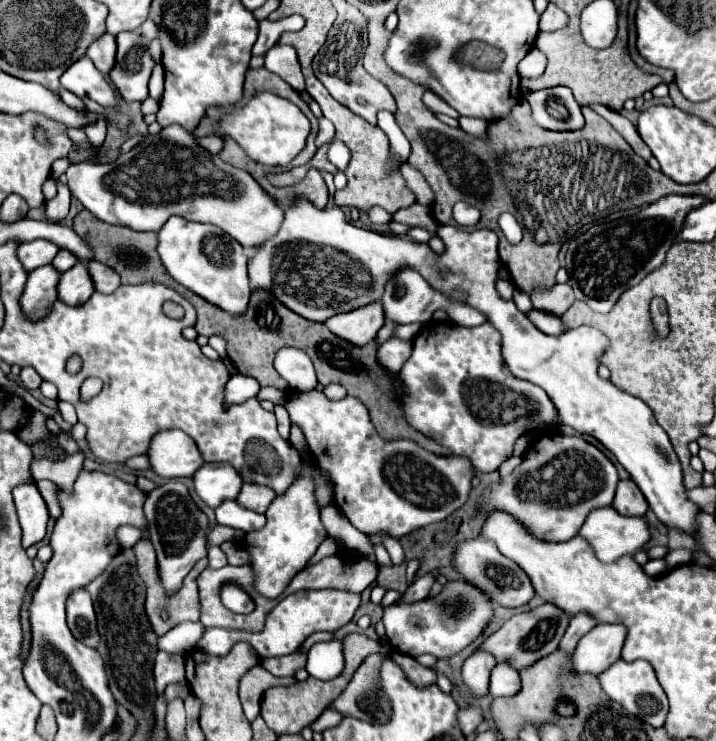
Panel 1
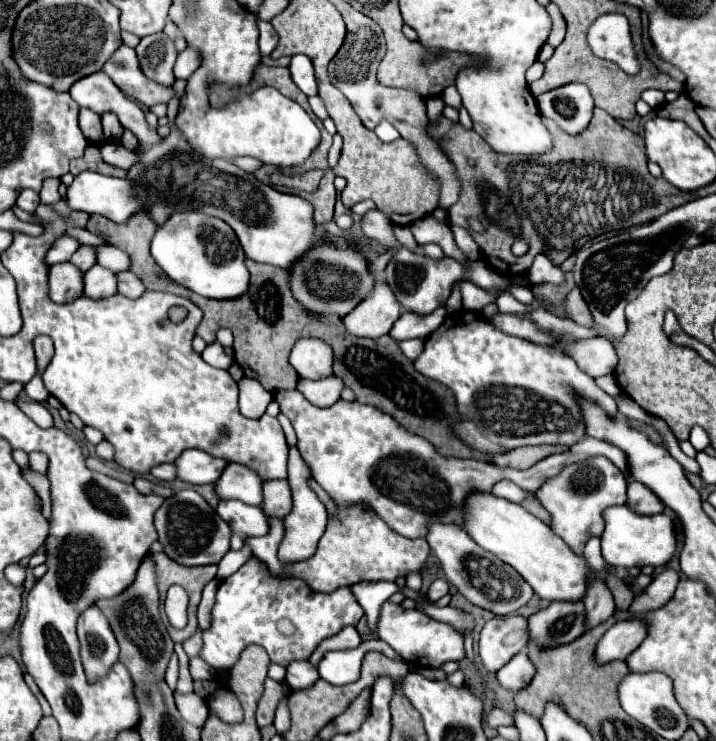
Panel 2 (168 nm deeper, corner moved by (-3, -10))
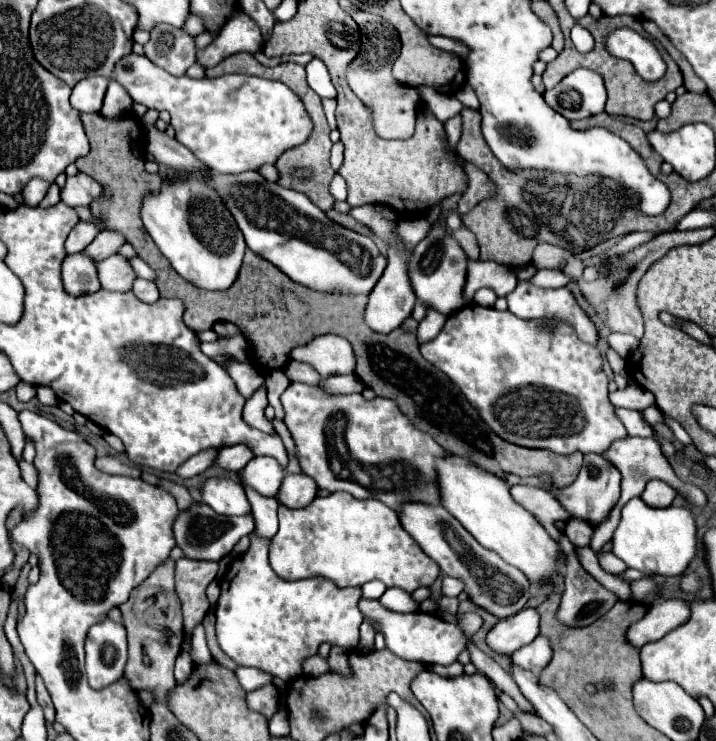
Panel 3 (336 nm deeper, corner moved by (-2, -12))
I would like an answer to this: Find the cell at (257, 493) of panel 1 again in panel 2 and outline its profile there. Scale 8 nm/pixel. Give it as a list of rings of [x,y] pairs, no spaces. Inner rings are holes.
[[[269,480],[263,484],[261,510],[267,518],[285,518],[291,510],[291,490],[287,480]]]

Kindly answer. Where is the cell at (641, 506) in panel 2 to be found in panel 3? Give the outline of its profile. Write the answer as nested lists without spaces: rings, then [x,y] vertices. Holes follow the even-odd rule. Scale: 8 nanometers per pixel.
[[[650,480],[646,484],[646,490],[642,492],[642,500],[652,508],[666,508],[668,504],[672,504],[674,496],[676,496],[676,490],[662,480]]]

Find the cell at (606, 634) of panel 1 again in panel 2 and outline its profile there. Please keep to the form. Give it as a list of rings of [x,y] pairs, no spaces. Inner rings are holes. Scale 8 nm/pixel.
[[[617,622],[613,624],[599,640],[595,648],[595,662],[609,664],[615,660],[625,660],[647,636],[647,630],[641,622]]]

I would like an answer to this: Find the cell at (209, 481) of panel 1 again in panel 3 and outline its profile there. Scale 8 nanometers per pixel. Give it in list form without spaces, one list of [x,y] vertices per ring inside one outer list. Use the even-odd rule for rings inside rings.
[[[256,456],[240,472],[240,482],[242,486],[246,484],[252,486],[262,496],[276,496],[282,486],[284,476],[286,476],[286,470],[280,468],[276,460],[272,460],[270,456],[260,456],[260,458]]]

